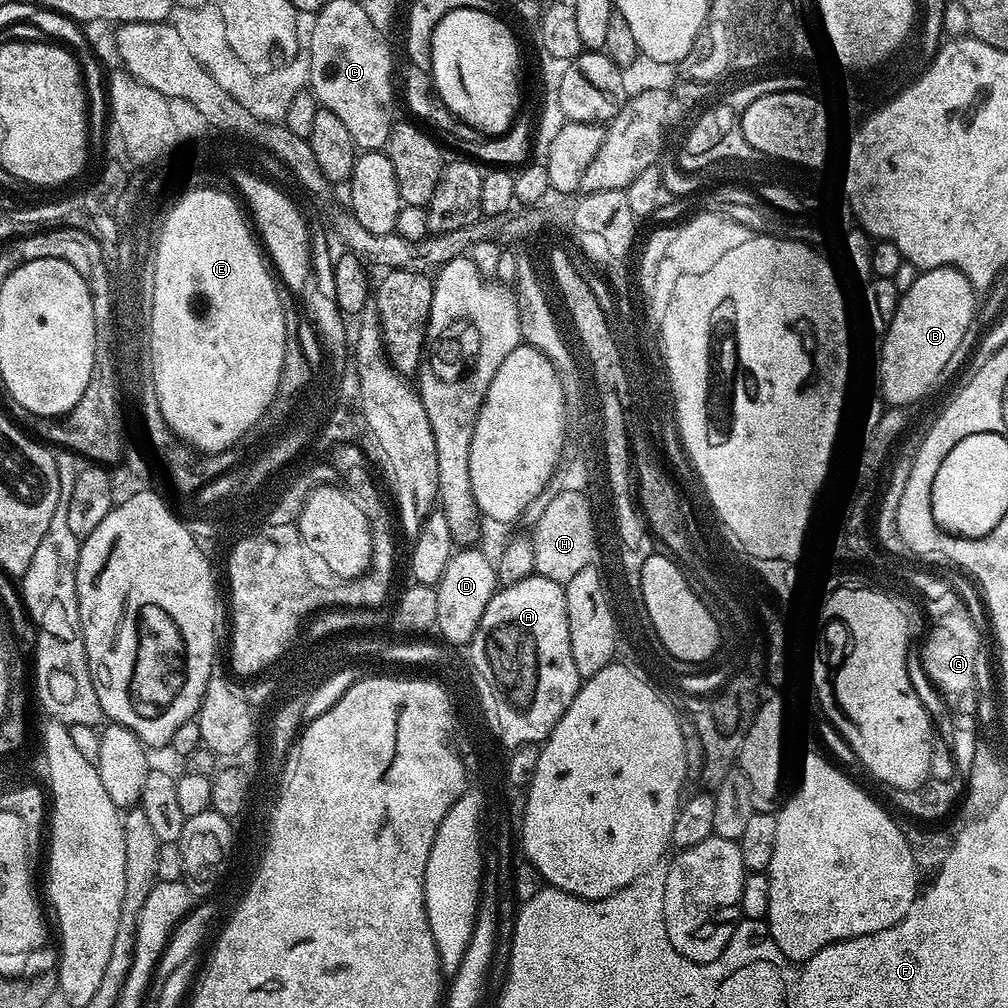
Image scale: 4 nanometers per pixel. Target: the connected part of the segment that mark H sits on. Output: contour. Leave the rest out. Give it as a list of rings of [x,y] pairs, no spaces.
[[[565,490],[557,491],[557,496],[552,496],[544,504],[544,509],[540,512],[540,517],[536,520],[536,525],[530,531],[530,539],[532,541],[532,550],[534,554],[534,572],[537,576],[545,576],[557,582],[565,582],[570,578],[576,577],[576,568],[584,565],[588,561],[590,554],[593,553],[592,528],[589,528],[589,519],[593,516],[593,509],[589,501],[578,500],[577,495],[569,495]]]

